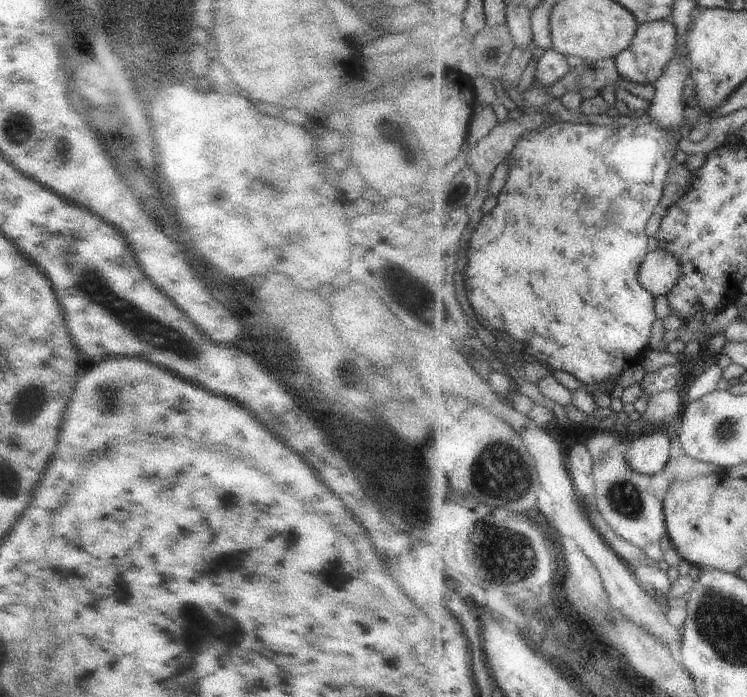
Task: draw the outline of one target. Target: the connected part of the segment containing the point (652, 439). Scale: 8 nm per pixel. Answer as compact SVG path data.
M668 429L646 431L632 442L628 456L635 471L654 475L664 470L673 458Z

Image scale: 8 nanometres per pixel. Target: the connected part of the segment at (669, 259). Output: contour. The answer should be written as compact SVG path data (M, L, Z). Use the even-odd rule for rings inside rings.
M662 248L650 253L640 269L640 282L657 297L667 295L681 275L679 258Z

